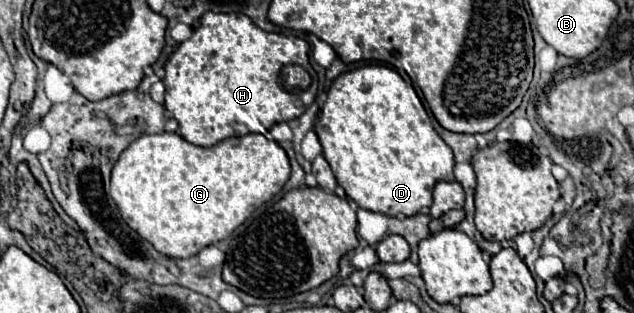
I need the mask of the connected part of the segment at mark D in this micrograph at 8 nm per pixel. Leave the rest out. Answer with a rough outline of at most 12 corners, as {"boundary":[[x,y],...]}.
{"boundary":[[391,67],[341,73],[315,131],[361,209],[411,217],[453,151]]}

